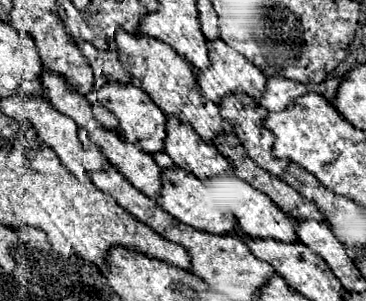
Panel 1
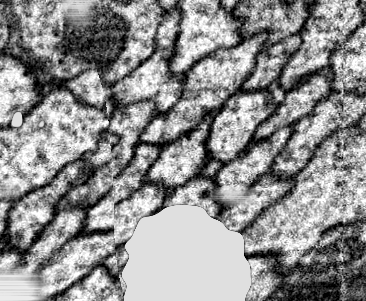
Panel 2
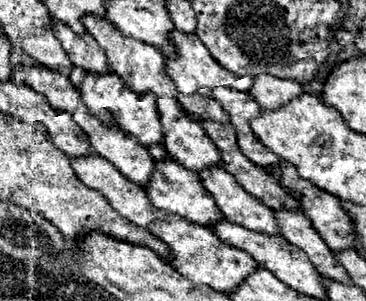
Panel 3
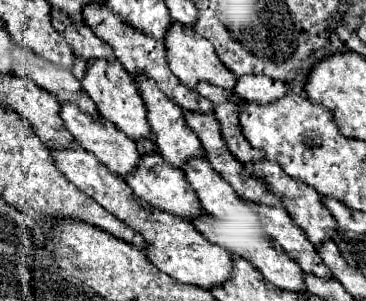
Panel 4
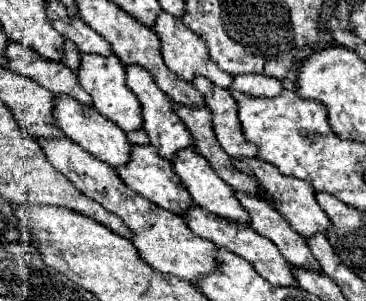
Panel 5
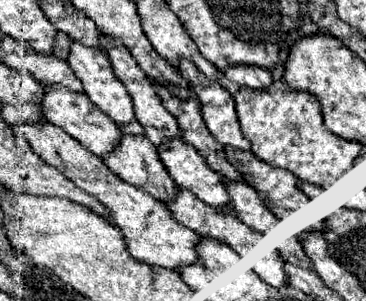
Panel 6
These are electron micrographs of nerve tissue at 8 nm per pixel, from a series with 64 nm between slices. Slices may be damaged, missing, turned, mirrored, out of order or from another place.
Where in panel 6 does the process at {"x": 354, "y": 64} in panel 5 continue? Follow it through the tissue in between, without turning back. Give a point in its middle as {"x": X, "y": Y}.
{"x": 356, "y": 107}

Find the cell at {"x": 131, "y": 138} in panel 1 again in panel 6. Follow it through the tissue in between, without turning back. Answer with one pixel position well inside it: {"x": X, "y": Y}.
{"x": 94, "y": 67}

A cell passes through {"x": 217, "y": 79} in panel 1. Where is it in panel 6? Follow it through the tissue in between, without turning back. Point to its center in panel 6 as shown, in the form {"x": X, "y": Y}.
{"x": 167, "y": 36}

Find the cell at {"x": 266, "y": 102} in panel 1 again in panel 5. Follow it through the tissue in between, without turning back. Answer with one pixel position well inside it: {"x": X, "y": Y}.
{"x": 259, "y": 86}

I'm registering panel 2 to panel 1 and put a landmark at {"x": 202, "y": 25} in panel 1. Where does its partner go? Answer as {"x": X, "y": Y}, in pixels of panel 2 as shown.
{"x": 165, "y": 41}

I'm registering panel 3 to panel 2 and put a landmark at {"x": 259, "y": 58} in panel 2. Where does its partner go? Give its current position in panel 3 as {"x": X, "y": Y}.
{"x": 100, "y": 50}

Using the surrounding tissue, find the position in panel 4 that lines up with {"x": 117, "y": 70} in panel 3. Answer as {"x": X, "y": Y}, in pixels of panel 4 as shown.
{"x": 124, "y": 69}

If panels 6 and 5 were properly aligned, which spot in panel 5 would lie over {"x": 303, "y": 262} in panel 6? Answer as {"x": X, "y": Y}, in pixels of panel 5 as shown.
{"x": 299, "y": 258}

